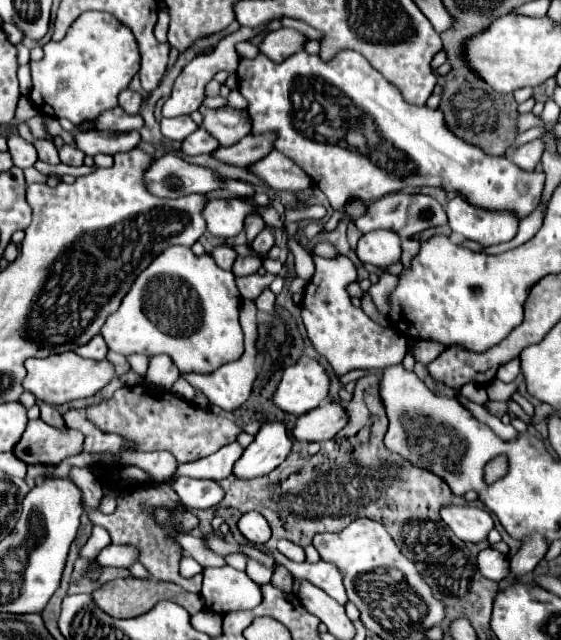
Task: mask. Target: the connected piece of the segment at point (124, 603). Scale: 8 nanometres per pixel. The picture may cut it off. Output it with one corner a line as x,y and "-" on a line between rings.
125,577
125,579
115,579
115,581
109,581
105,583
103,587
95,589
93,591
93,601
97,603
97,607
101,611
105,611
107,615
111,617
121,617
121,619
129,619
129,617
139,617
143,613
147,613
149,609
153,609
159,601
167,599
167,601
175,601
177,605
185,607
189,615
195,615
199,613
201,609
205,609
205,603
201,599
201,595
195,595
195,593
189,593
185,591
183,587
175,585
175,583
169,583
169,581
155,581
155,579
137,579
137,577

